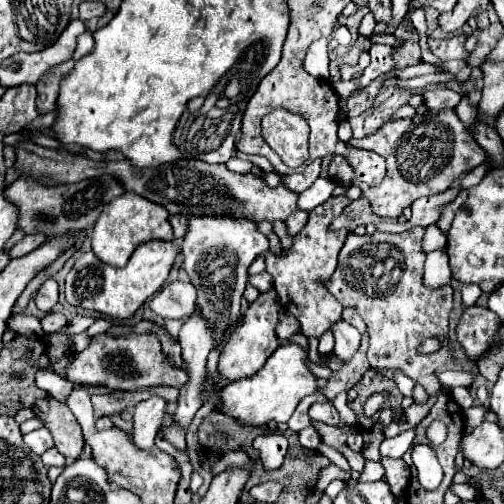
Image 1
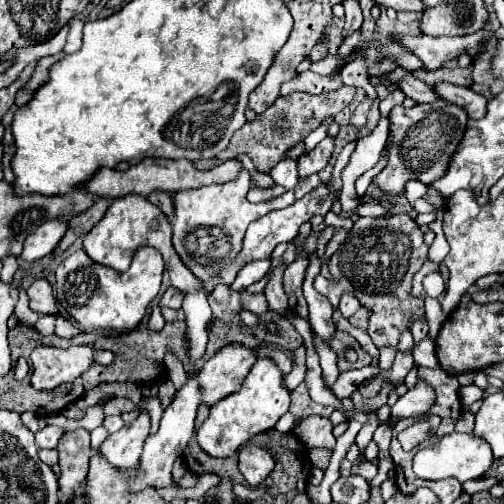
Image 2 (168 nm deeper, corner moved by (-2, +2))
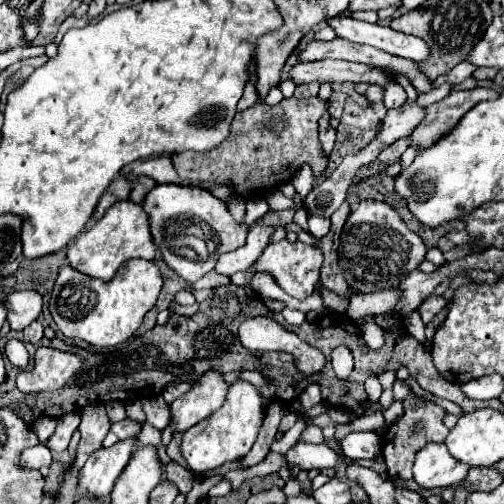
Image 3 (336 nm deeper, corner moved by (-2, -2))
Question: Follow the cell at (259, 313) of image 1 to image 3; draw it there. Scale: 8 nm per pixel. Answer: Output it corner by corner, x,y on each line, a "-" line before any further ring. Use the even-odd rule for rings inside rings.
210,369
204,375
200,375
194,381
192,389
172,403
172,429
184,433
194,423
212,415
218,407
222,407
228,387
230,385
222,379
222,373
216,369

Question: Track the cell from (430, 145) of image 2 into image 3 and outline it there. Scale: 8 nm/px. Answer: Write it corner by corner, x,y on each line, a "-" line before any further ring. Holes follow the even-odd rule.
484,87
470,91
452,91
442,101
426,107
426,115
420,127
410,133
410,145
414,145
418,151
432,147
434,143
438,143
438,139
446,137
476,103
484,99
496,99
498,95
500,93
496,93
494,89

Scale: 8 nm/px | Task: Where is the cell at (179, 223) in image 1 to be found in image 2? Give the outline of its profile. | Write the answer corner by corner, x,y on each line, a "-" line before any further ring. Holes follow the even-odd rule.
154,191
148,195
150,203
154,203
156,207
160,207
160,211
164,215
172,215
172,199
170,199
170,193
164,193
164,191

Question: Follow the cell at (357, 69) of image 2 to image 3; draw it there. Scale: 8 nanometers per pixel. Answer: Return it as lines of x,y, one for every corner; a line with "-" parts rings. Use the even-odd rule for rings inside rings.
403,137
388,146
378,155
378,160
385,165
394,164
410,145
409,137

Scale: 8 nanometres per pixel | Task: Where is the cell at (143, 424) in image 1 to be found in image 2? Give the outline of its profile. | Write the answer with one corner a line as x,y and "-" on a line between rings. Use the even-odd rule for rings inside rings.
142,411
138,419
132,423
126,423
118,433
112,433
102,445
100,453
102,457
118,471
128,471
138,465
142,443
146,441
150,431
150,417

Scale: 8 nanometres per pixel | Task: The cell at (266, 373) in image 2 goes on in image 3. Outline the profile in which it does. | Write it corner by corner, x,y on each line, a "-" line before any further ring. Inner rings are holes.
236,381
230,385
226,403
214,411
210,417
202,419
194,427
190,427
182,437
182,455
186,459
186,467
200,473
206,469
216,469
226,461
234,461
244,457
254,445
258,431
264,423
264,401
258,387
248,381

